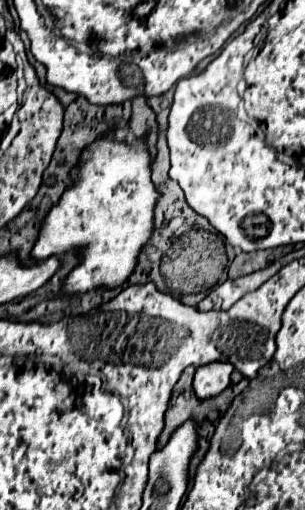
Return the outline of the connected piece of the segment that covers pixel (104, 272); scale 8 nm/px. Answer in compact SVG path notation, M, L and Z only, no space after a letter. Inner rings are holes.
M107 131L105 135L101 135L101 139L97 139L97 143L89 143L89 147L85 147L77 167L73 167L69 177L73 179L73 183L65 189L61 199L49 209L49 213L41 221L39 235L31 249L31 257L37 261L67 251L79 253L81 257L79 265L75 265L61 283L59 295L63 299L65 297L71 299L89 293L93 289L115 289L131 277L131 273L139 263L139 253L149 243L155 231L155 207L161 197L161 193L155 189L151 181L151 155L147 151L147 135L133 141L117 141L115 131ZM107 149L133 149L133 151L109 151L107 155L103 155L103 151Z

